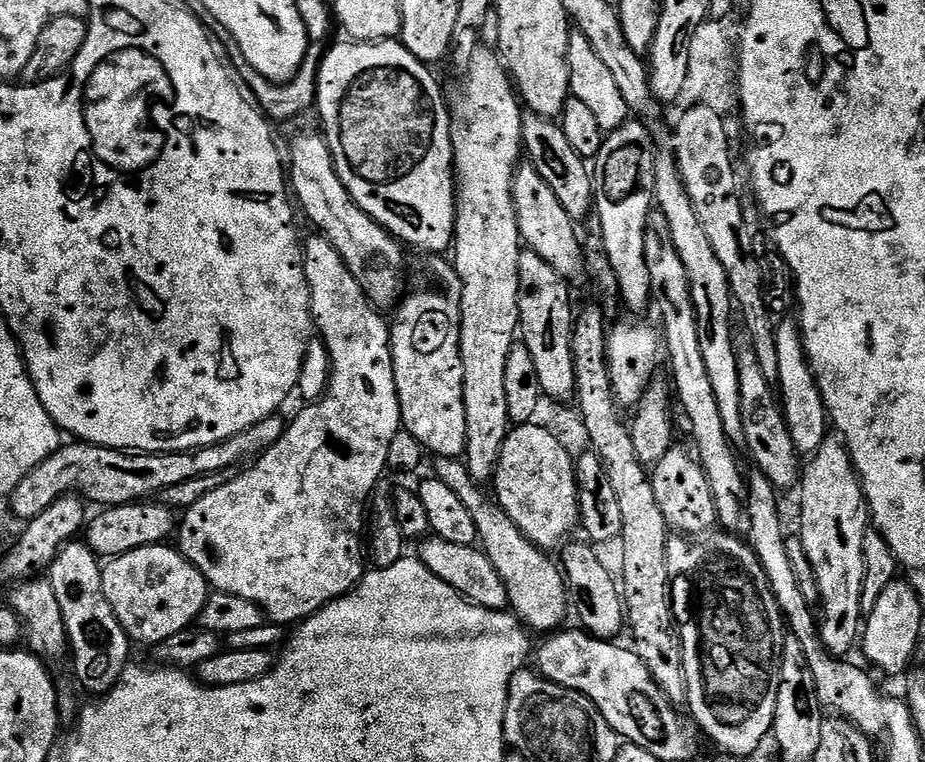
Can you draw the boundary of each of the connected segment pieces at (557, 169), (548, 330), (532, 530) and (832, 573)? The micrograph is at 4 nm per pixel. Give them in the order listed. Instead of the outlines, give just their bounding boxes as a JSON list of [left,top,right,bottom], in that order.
[[522,112,594,222],[518,250,576,403],[490,424,580,550],[798,435,870,658]]

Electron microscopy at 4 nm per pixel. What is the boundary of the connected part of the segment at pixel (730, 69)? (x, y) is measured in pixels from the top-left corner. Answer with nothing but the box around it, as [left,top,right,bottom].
[675,18,734,116]

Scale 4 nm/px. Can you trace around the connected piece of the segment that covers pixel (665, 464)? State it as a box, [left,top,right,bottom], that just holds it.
[651,446,717,538]

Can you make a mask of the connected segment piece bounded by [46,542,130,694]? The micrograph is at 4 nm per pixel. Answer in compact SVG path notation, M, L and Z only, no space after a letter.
M84 542L65 544L46 569L46 579L52 584L54 598L58 598L58 606L62 606L62 622L66 626L72 660L71 671L82 688L84 683L86 691L96 692L92 694L111 690L130 662L130 641L114 614L114 606L110 606L106 598L106 590L102 586L103 573L101 557Z

